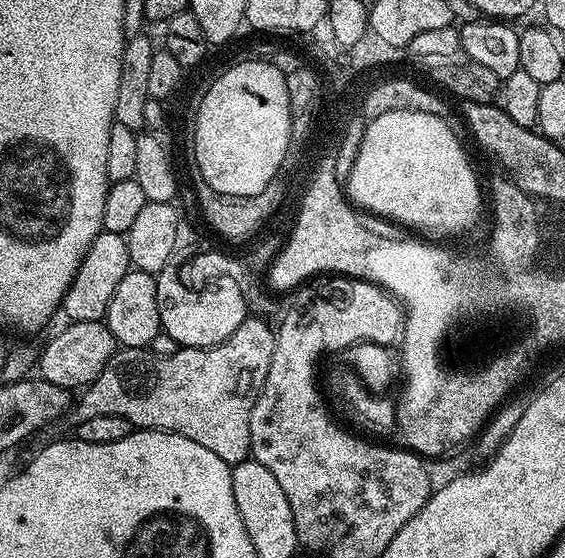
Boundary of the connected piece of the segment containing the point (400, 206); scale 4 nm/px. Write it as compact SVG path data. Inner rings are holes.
M393 110L393 114L381 114L381 118L367 120L363 129L359 149L354 159L350 161L351 173L345 176L345 192L360 209L368 208L379 216L388 216L391 220L400 220L403 224L412 224L415 228L428 228L431 232L463 232L479 216L479 180L463 153L463 144L455 137L453 129L447 125L448 121L442 116L434 116L428 112L414 112L413 110Z

